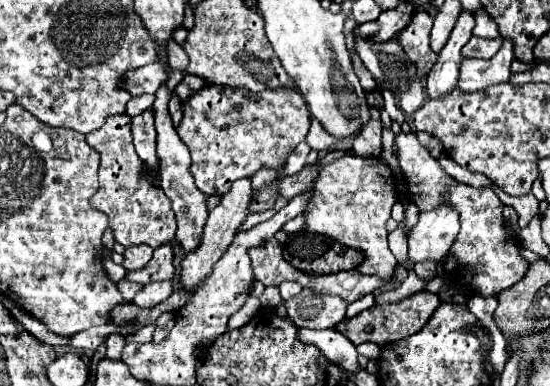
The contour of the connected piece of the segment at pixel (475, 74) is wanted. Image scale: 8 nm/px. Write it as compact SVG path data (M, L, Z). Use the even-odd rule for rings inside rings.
M503 39L503 47L493 57L493 61L463 59L461 77L459 77L461 89L467 93L473 93L473 91L481 91L493 83L509 81L513 59L515 59L515 55L513 55L511 39Z

